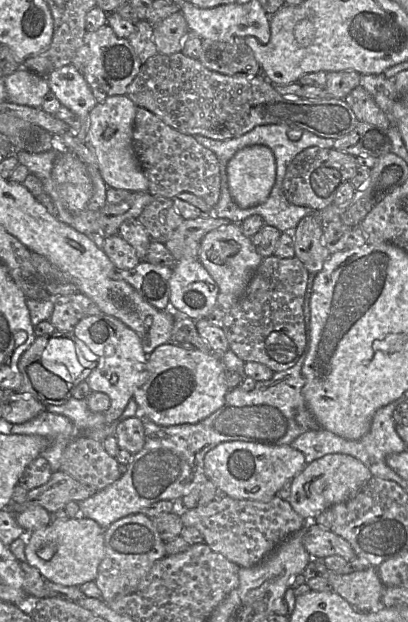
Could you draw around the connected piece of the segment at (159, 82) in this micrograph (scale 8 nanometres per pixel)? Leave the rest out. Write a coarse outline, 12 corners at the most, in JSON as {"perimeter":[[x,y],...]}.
{"perimeter":[[181,52],[143,62],[126,96],[183,134],[288,125],[336,140],[342,99],[284,97]]}

